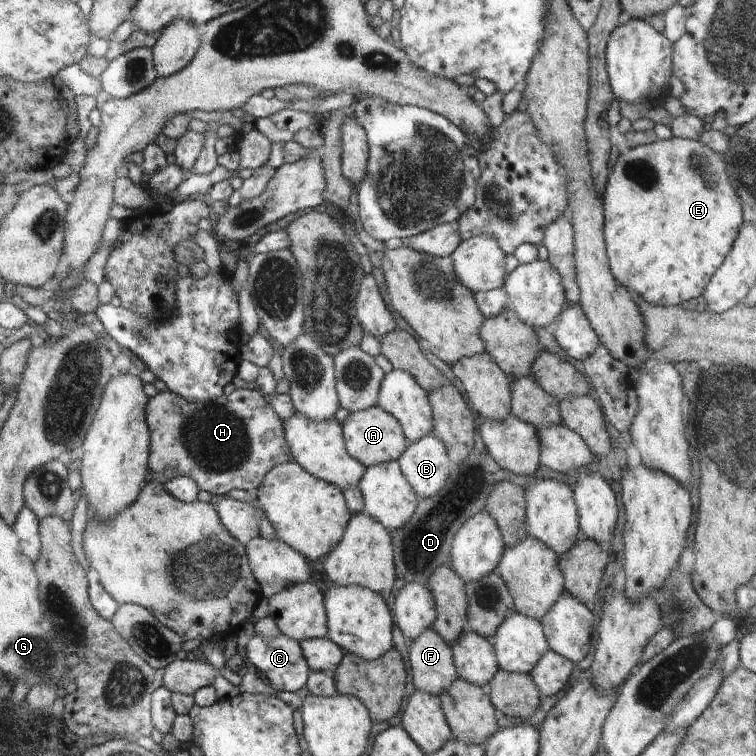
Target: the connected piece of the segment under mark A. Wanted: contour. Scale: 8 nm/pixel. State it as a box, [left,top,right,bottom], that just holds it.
[341,405,408,468]

